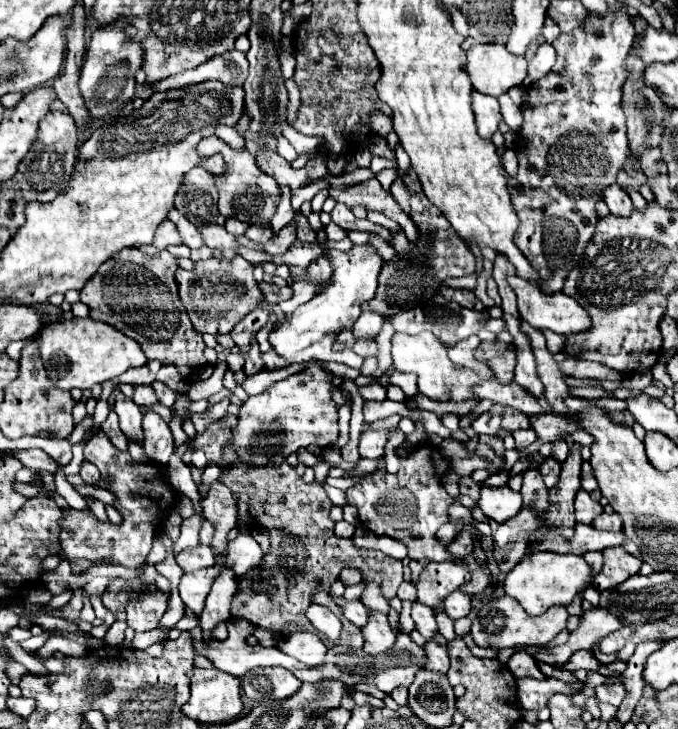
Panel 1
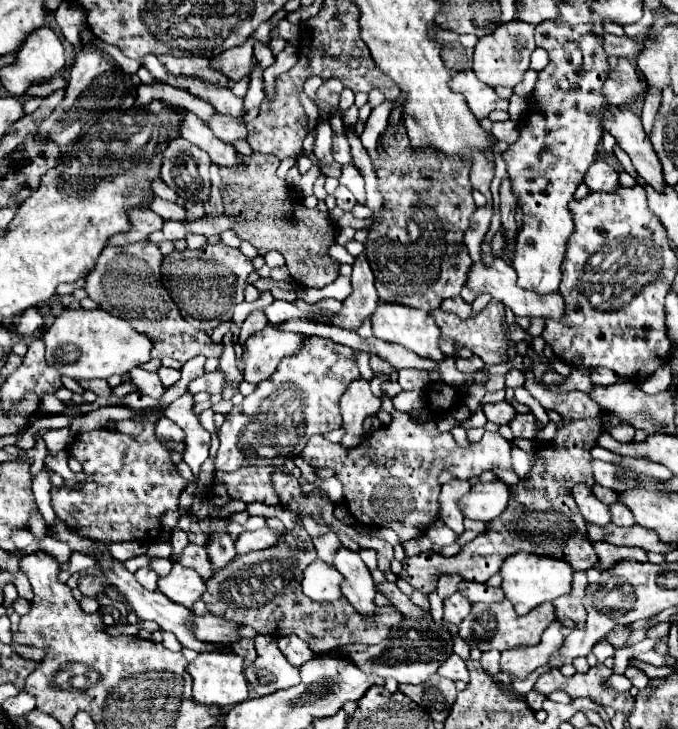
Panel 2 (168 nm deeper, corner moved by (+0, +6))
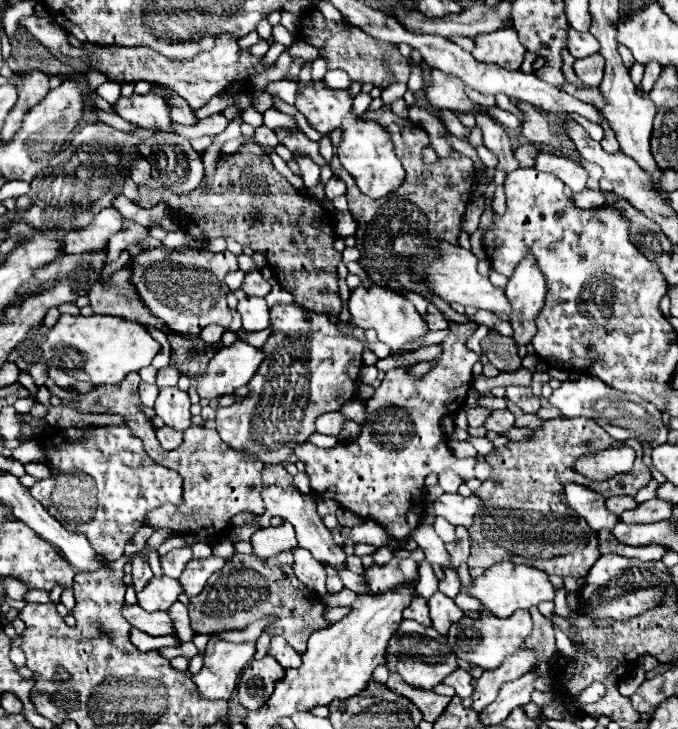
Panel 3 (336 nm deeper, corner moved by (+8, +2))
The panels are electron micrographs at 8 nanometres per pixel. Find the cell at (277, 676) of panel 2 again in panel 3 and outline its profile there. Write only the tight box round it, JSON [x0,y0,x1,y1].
[239,656,285,710]

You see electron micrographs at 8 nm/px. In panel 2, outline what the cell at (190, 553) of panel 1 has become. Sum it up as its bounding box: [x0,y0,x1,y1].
[175,544,213,580]

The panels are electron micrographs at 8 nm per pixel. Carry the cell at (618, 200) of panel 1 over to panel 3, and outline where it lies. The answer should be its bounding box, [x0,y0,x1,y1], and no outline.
[535,154,589,192]

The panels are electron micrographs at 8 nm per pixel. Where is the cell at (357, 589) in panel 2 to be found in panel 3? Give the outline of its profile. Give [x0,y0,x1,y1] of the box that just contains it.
[223,464,347,572]

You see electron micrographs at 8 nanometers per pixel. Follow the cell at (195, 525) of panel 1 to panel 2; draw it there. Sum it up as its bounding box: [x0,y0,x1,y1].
[135,568,159,590]

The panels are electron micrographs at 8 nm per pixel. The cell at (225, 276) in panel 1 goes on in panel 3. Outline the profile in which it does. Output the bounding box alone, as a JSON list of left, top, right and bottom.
[131,248,237,338]

